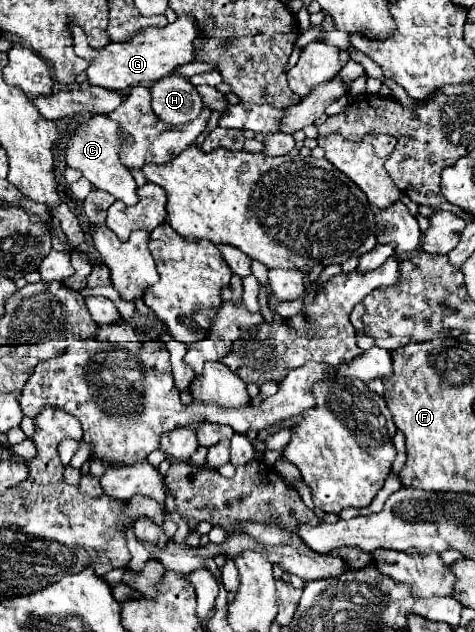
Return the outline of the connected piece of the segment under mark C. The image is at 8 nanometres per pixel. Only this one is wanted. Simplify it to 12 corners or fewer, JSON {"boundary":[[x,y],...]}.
{"boundary":[[94,115],[68,139],[66,165],[132,205],[118,123]]}

